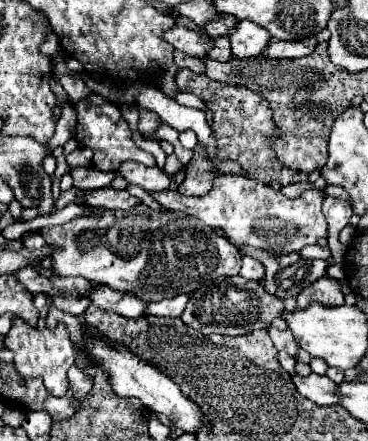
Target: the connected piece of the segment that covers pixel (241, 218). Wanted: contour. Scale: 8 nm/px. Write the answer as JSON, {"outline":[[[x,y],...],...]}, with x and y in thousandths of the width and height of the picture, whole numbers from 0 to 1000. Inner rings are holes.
{"outline":[[[598,397],[582,406],[576,429],[554,447],[505,447],[484,433],[424,438],[424,456],[462,478],[495,478],[516,492],[549,497],[560,510],[609,524],[614,542],[647,565],[690,560],[728,574],[793,574],[832,556],[853,556],[891,528],[886,497],[875,488],[880,433],[837,429],[804,451],[745,433],[734,420],[647,397]]]}

